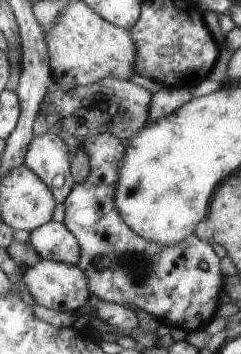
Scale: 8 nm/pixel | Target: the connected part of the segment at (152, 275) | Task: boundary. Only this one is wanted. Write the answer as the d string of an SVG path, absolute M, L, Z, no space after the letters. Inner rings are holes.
M102 133L87 138L81 147L89 155L91 174L76 184L66 198L66 226L82 244L78 266L89 277L91 295L145 311L168 328L178 327L187 334L204 330L216 317L225 292L220 256L212 244L206 244L206 240L195 234L172 246L139 236L117 210L120 168L127 156L124 142L111 133ZM200 262L209 263L207 271L200 268Z

